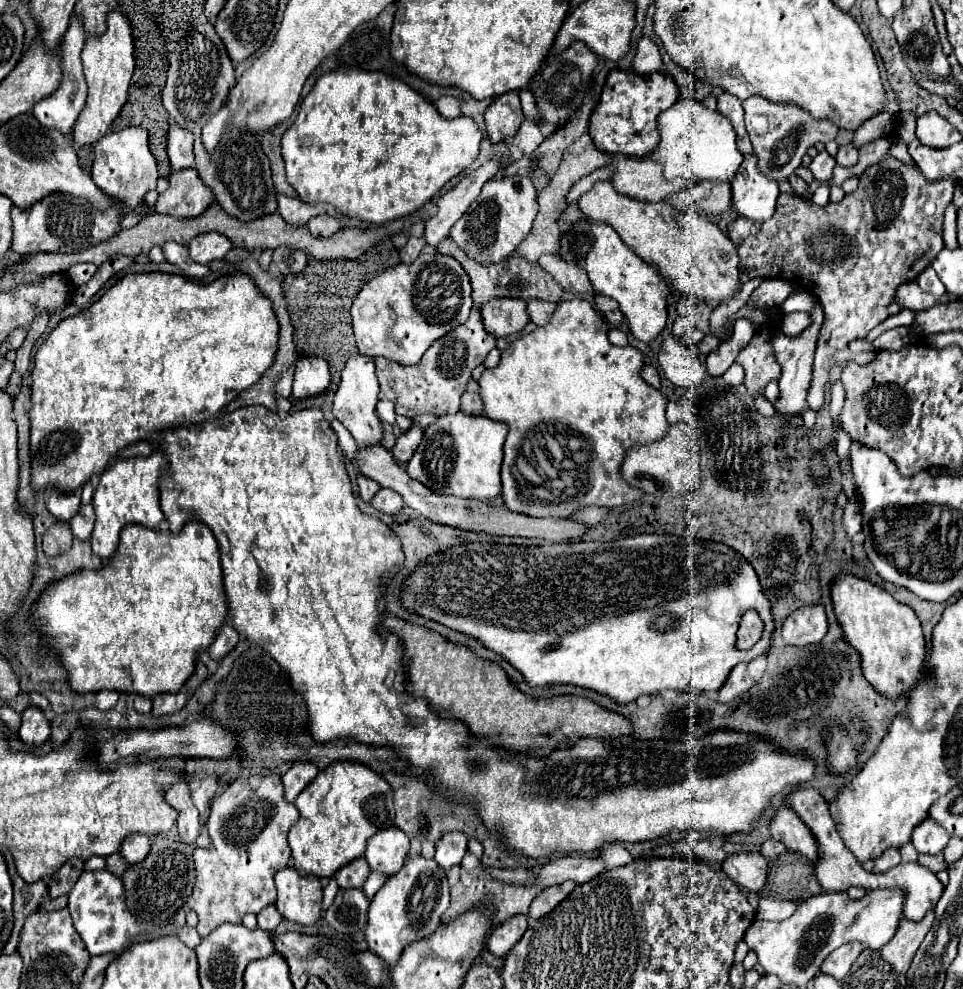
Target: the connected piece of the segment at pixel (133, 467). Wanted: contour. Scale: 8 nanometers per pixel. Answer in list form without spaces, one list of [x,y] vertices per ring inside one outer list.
[[[154,452],[150,456],[136,456],[128,460],[118,460],[112,464],[100,478],[100,484],[96,488],[96,494],[92,498],[92,506],[96,512],[96,524],[92,532],[92,550],[102,560],[108,560],[116,550],[120,530],[126,524],[144,524],[146,528],[158,528],[164,520],[162,508],[160,508],[160,482],[158,474],[166,468],[168,460],[162,452]]]

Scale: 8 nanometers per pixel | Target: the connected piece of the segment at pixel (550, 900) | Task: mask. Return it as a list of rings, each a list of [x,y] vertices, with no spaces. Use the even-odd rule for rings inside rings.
[[[562,882],[562,884],[558,884],[558,886],[552,886],[552,888],[546,888],[546,890],[542,890],[536,898],[534,898],[534,902],[532,902],[532,906],[530,906],[530,912],[528,912],[528,918],[530,920],[538,920],[538,918],[542,918],[544,914],[548,914],[548,910],[552,910],[558,902],[562,902],[572,890],[574,890],[574,882]]]

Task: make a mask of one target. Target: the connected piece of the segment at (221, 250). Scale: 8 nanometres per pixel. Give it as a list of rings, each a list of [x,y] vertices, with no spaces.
[[[204,232],[192,238],[188,244],[190,258],[198,264],[210,264],[212,260],[222,260],[230,248],[232,248],[230,240],[218,232]]]

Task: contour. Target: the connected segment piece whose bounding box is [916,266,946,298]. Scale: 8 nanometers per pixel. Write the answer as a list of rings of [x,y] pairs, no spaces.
[[[930,266],[924,268],[924,272],[918,274],[916,284],[922,288],[922,292],[926,292],[926,294],[930,294],[930,296],[934,296],[934,298],[940,298],[940,296],[946,292],[944,284],[940,282],[940,278],[936,276],[936,272],[934,272]]]

